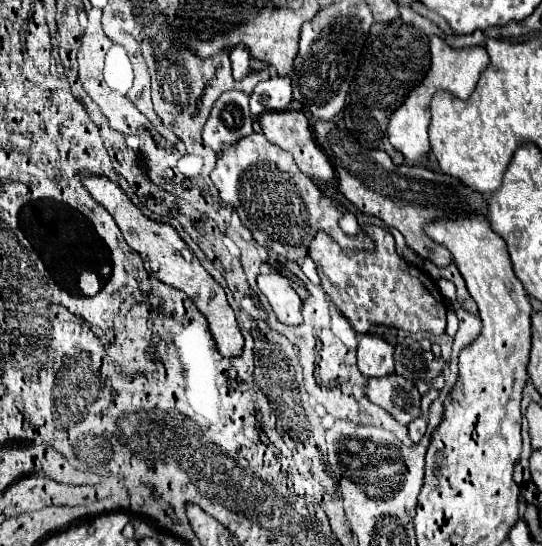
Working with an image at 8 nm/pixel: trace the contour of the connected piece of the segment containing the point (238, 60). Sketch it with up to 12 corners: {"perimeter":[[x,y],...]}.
{"perimeter":[[244,43],[230,49],[232,75],[240,81],[250,71]]}

